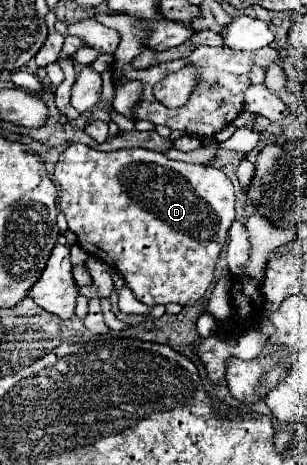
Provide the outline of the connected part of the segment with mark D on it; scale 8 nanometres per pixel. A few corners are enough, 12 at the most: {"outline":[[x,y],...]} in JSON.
{"outline":[[70,144],[88,254],[140,302],[204,296],[234,186],[144,148]]}

